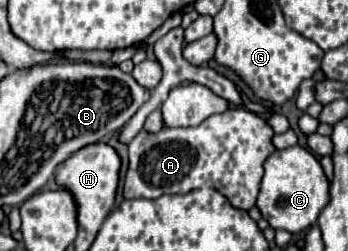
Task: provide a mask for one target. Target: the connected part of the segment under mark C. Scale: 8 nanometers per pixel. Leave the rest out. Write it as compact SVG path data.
M294 145L282 151L270 153L264 161L264 177L260 181L260 193L256 199L256 207L262 217L270 223L272 229L284 229L290 233L302 233L312 227L330 201L330 183L324 177L324 171L318 159L304 147Z

